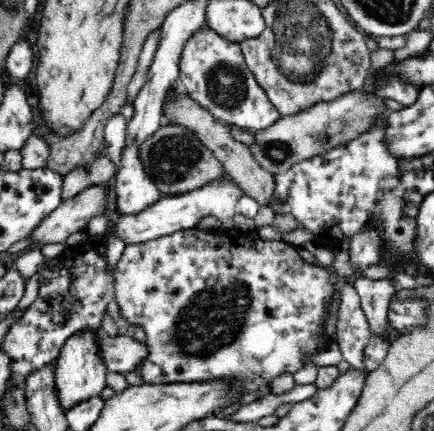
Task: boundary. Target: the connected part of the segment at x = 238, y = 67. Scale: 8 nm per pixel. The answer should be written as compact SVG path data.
M201 28L184 46L180 56L179 81L196 104L208 109L214 118L226 125L236 124L253 133L274 124L281 114L267 100L249 71L241 44L222 38L212 29Z

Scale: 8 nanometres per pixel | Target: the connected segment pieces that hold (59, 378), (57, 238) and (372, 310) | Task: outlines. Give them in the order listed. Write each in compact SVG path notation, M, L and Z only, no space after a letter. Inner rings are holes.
M98 328L96 332L89 332L89 330L78 332L76 336L66 340L55 358L53 364L53 390L55 390L55 397L58 399L58 406L64 414L70 408L74 408L76 404L88 402L90 398L98 396L105 387L107 370L98 356L97 344L95 343L95 336L101 331Z
M91 185L80 194L64 199L58 208L40 222L38 228L34 228L19 242L27 240L30 249L40 249L46 244L64 244L68 235L85 230L91 216L99 215L112 206L112 194L97 185Z
M355 276L353 287L361 298L361 307L370 321L372 333L391 333L388 310L392 296L399 289L396 280L392 277L372 280Z

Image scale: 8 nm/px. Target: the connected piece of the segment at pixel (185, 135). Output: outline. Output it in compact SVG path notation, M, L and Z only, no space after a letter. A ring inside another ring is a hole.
M167 122L154 132L154 136L148 142L140 146L140 159L144 163L146 174L163 196L188 192L225 174L222 163L202 144L194 132L182 125Z

